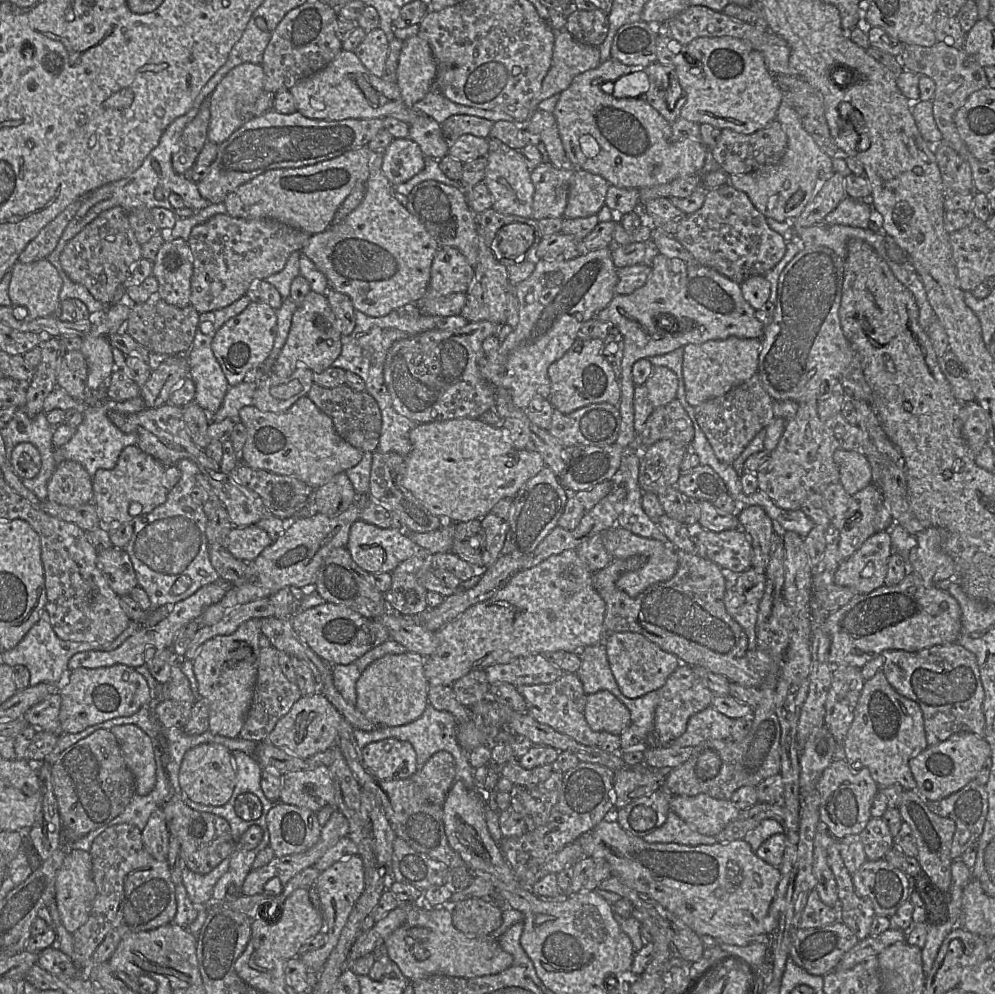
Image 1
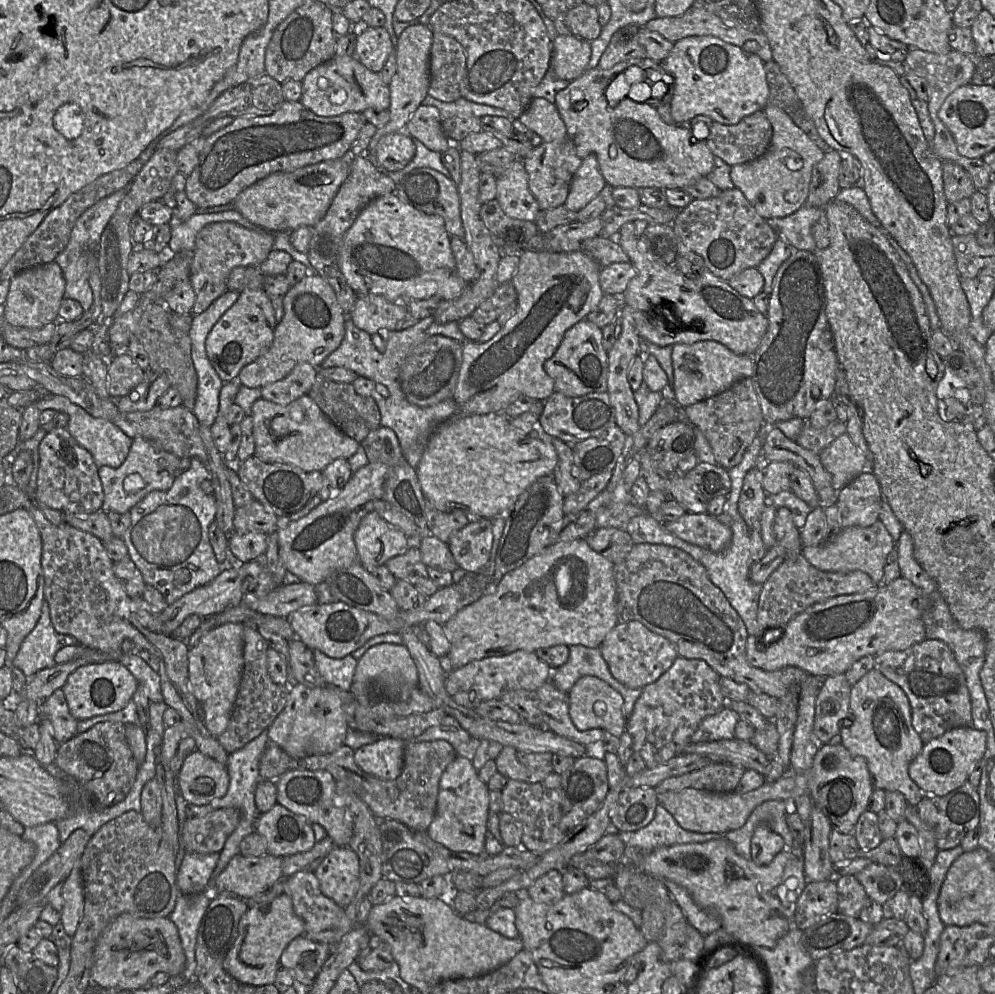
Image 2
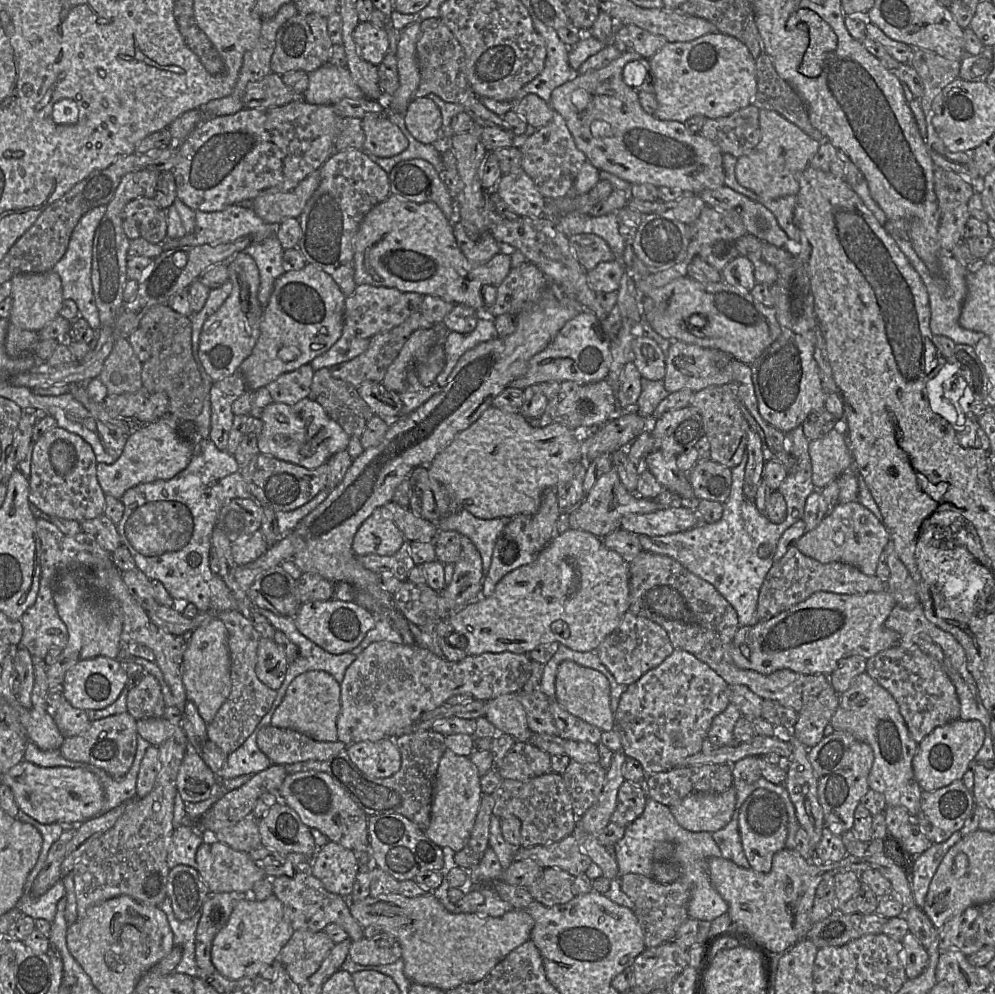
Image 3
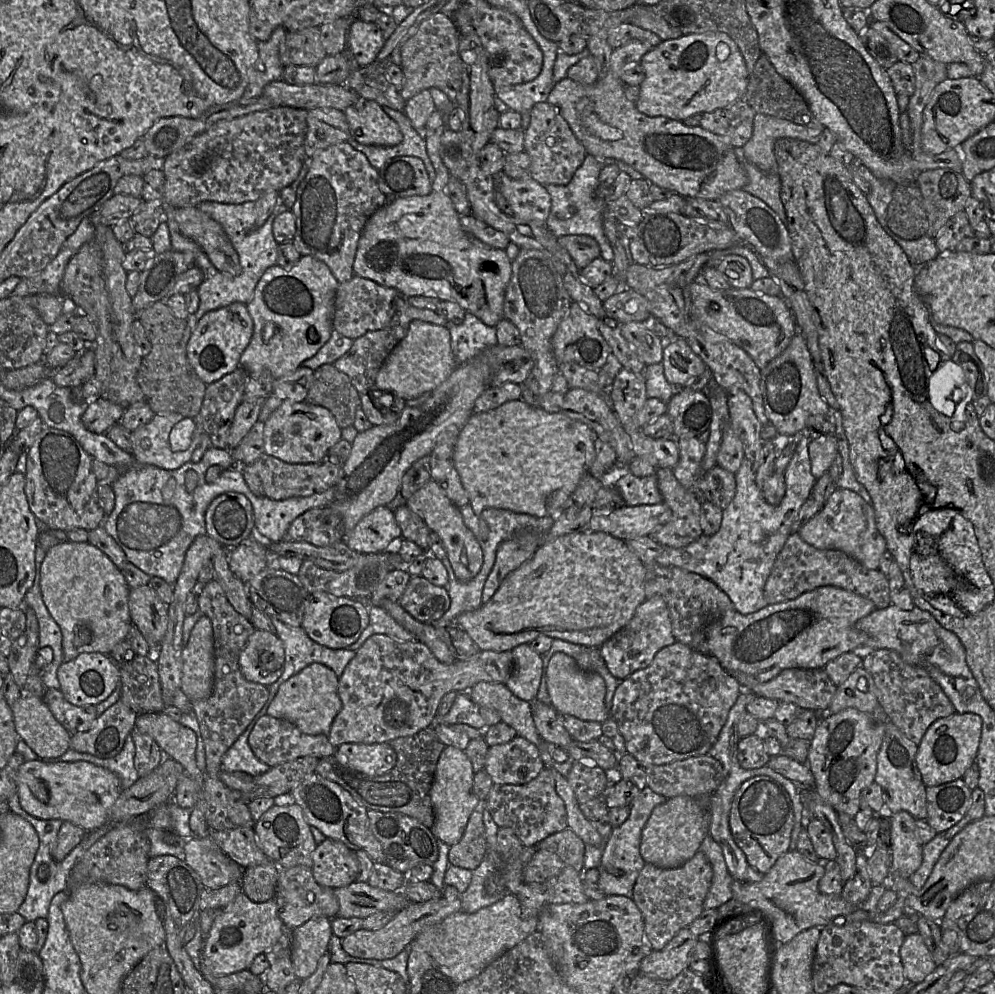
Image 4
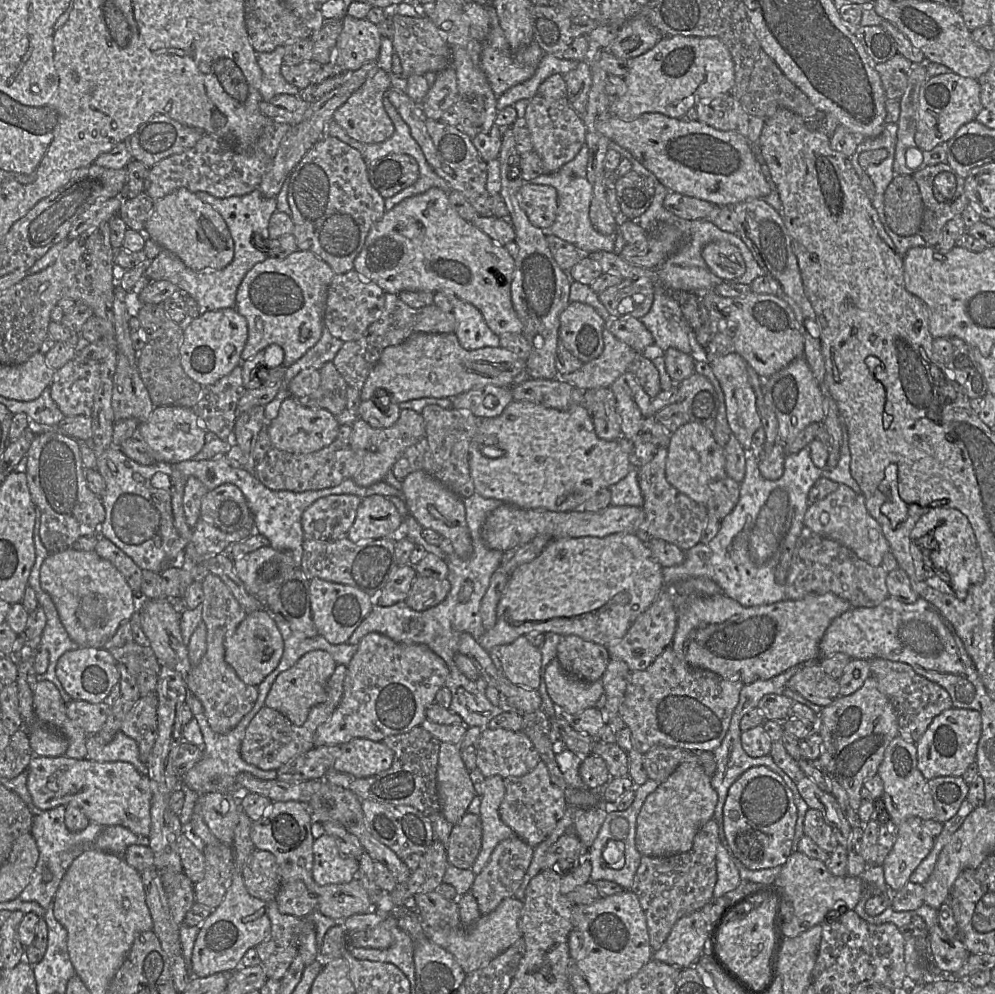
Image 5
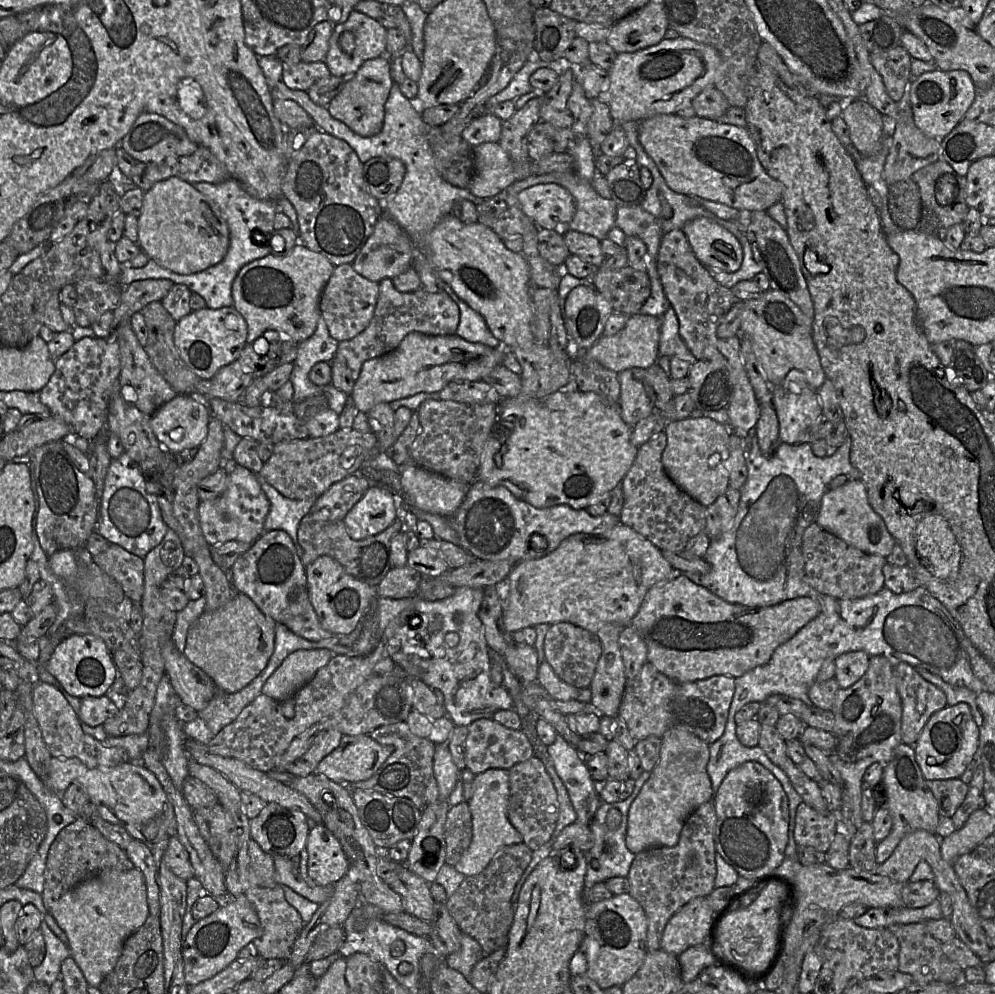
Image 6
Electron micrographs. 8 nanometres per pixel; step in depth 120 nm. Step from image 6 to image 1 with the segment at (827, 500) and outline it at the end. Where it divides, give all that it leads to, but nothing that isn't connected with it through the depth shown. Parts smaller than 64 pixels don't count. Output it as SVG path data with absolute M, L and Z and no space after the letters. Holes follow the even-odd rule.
M875 532L851 557L839 564L834 574L834 583L852 589L857 595L873 592L884 585L887 562L892 553L893 547L889 532Z

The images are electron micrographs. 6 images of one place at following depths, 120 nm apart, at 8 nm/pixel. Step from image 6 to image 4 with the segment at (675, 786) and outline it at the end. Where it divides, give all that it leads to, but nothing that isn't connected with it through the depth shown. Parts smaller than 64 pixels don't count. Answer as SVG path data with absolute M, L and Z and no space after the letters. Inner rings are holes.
M690 796L668 798L656 806L642 830L640 854L645 863L663 869L682 866L699 850L705 836L709 834L710 812L702 807L699 799Z

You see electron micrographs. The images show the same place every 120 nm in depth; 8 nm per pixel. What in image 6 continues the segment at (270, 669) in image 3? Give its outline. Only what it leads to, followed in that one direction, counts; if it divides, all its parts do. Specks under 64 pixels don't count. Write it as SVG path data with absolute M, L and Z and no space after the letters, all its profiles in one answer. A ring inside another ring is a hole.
M236 592L223 607L214 611L204 611L192 624L183 653L214 681L219 691L236 693L244 689L266 667L274 650L275 627L276 623L264 615L247 595Z

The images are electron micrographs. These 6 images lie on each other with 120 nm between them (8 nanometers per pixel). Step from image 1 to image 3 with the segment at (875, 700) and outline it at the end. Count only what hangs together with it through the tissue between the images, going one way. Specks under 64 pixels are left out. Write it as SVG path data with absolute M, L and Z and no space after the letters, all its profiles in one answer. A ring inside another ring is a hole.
M866 672L862 673L852 681L847 691L840 694L839 706L830 723L834 730L850 734L873 750L869 788L883 794L887 806L903 806L915 817L920 810L922 795L912 767L918 743L911 737L893 696Z

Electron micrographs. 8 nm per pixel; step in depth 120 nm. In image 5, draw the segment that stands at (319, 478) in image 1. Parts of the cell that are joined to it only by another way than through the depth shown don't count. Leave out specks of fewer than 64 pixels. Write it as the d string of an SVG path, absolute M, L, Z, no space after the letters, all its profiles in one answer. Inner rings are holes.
M287 397L281 404L276 418L269 422L269 437L272 446L293 454L309 454L330 445L338 436L337 417L329 410L306 407L297 398Z

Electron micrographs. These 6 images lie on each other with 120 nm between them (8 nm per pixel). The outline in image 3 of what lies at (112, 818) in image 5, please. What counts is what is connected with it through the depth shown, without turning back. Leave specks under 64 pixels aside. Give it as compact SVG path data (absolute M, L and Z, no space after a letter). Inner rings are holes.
M22 760L1 776L1 783L9 786L18 808L41 824L59 823L66 826L79 824L99 815L104 801L103 788L98 777L85 768L40 767Z

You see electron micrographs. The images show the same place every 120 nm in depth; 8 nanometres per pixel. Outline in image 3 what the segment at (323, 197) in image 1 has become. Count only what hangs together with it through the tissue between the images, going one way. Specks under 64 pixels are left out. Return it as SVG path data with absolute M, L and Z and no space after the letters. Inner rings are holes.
M316 170L291 191L267 189L253 199L253 210L269 224L279 225L288 218L299 218L320 181L320 172Z

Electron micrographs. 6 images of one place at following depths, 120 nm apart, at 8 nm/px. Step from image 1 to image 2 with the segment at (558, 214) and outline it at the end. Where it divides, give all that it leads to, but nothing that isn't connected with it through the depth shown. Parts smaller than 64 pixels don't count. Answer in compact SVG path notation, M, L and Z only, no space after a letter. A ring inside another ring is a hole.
M568 137L564 141L542 142L522 160L529 175L529 188L540 210L554 209L565 204L573 176L582 160Z

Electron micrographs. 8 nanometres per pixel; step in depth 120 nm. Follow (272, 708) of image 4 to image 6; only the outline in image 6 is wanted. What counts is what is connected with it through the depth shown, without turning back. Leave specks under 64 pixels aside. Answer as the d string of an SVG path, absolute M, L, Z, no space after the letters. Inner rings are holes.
M326 648L296 650L292 652L266 680L262 693L281 702L283 715L288 719L292 719L295 715L295 710L291 697L308 683L315 673L330 661L332 656L331 651Z

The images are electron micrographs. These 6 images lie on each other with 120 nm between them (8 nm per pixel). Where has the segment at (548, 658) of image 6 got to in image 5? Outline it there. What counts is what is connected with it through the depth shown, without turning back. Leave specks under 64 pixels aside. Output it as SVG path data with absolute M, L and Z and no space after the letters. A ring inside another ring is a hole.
M576 635L562 636L556 658L563 670L583 681L601 679L610 655L605 645L583 639Z

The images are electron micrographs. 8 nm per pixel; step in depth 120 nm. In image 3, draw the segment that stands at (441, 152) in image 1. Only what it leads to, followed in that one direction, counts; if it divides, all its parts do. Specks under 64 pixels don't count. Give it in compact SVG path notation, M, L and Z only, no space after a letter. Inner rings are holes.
M415 97L404 111L404 121L411 135L423 144L434 144L442 137L442 116L433 100Z

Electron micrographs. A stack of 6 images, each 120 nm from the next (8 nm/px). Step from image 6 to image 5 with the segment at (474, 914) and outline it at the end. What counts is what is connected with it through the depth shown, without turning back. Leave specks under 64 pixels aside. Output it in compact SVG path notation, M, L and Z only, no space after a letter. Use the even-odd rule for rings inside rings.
M517 836L505 839L495 847L487 864L475 876L470 889L470 892L476 899L481 915L489 914L504 899L514 896L531 863L533 849L533 847Z

